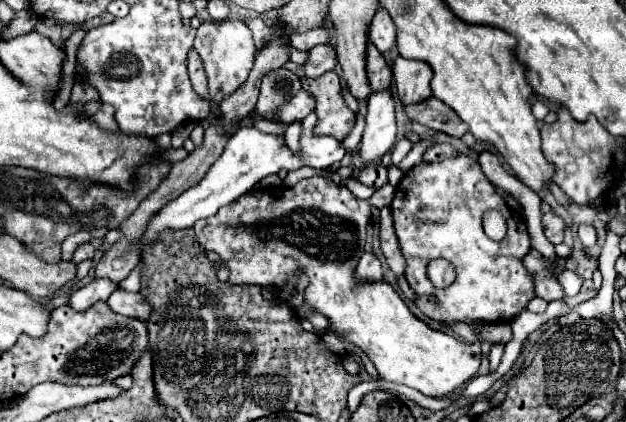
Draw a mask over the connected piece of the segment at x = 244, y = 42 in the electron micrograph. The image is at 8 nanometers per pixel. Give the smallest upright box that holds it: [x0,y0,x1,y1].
[195,20,257,104]

